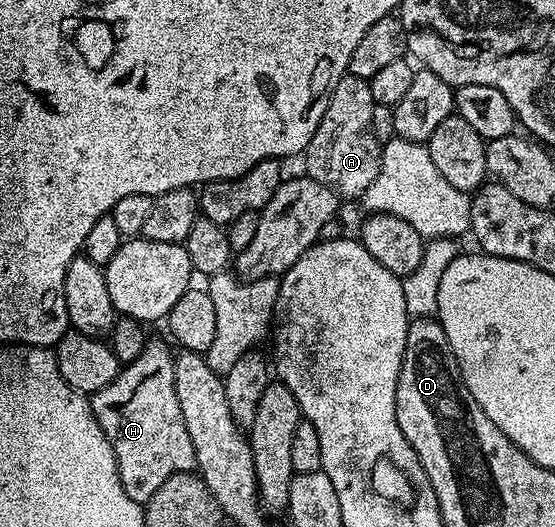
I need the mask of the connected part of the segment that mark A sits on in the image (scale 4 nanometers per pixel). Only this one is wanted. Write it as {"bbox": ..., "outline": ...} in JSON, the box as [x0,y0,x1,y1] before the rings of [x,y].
{"bbox":[303,73,382,197],"outline":[[[347,73],[337,82],[329,98],[327,113],[323,113],[319,129],[315,129],[303,152],[304,174],[308,178],[327,185],[341,197],[364,196],[381,168],[382,144],[378,143],[371,129],[373,105],[368,79]]]}

